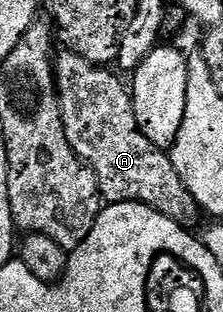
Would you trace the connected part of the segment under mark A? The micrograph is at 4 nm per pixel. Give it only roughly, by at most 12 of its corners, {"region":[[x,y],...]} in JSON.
{"region":[[56,57],[65,136],[104,203],[200,217],[114,69]]}

